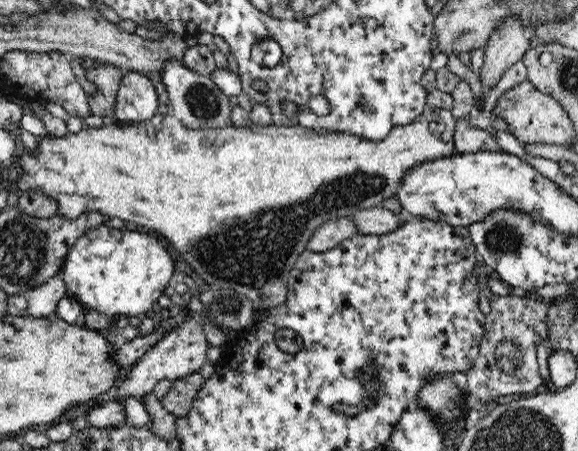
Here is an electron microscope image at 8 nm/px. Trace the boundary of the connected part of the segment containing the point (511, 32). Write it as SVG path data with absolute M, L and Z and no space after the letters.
M506 17L502 26L490 37L487 49L485 50L483 67L478 74L483 85L483 100L486 90L495 89L501 81L503 74L512 64L522 60L527 48L531 47L531 42L524 36L524 29L525 26L519 17Z

